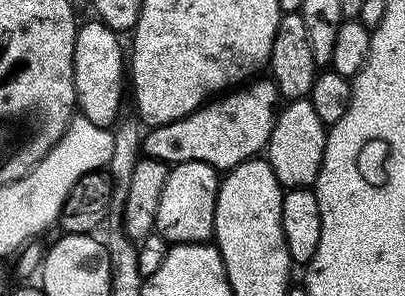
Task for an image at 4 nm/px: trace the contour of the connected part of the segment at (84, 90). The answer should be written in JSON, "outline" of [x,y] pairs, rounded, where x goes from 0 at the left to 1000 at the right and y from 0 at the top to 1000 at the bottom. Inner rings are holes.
{"outline":[[[227,71],[185,108],[183,287],[188,345],[207,399],[242,429],[272,432],[304,355],[299,294],[309,287],[309,172],[294,162],[286,108],[257,78]]]}

